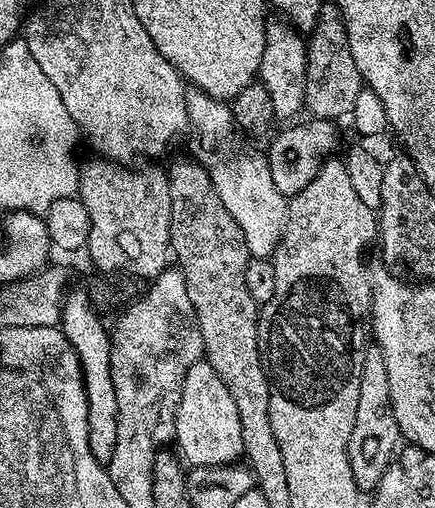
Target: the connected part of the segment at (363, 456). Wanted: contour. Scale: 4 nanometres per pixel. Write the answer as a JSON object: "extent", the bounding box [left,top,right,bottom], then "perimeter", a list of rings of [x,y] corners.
{"extent":[347,345,400,492],"perimeter":[[[371,345],[363,352],[361,389],[357,393],[357,417],[353,421],[353,433],[349,433],[347,450],[349,469],[353,469],[353,481],[358,485],[360,492],[374,492],[385,469],[395,458],[400,443],[399,426],[389,393],[389,369],[385,369],[385,357],[379,346]]]}

